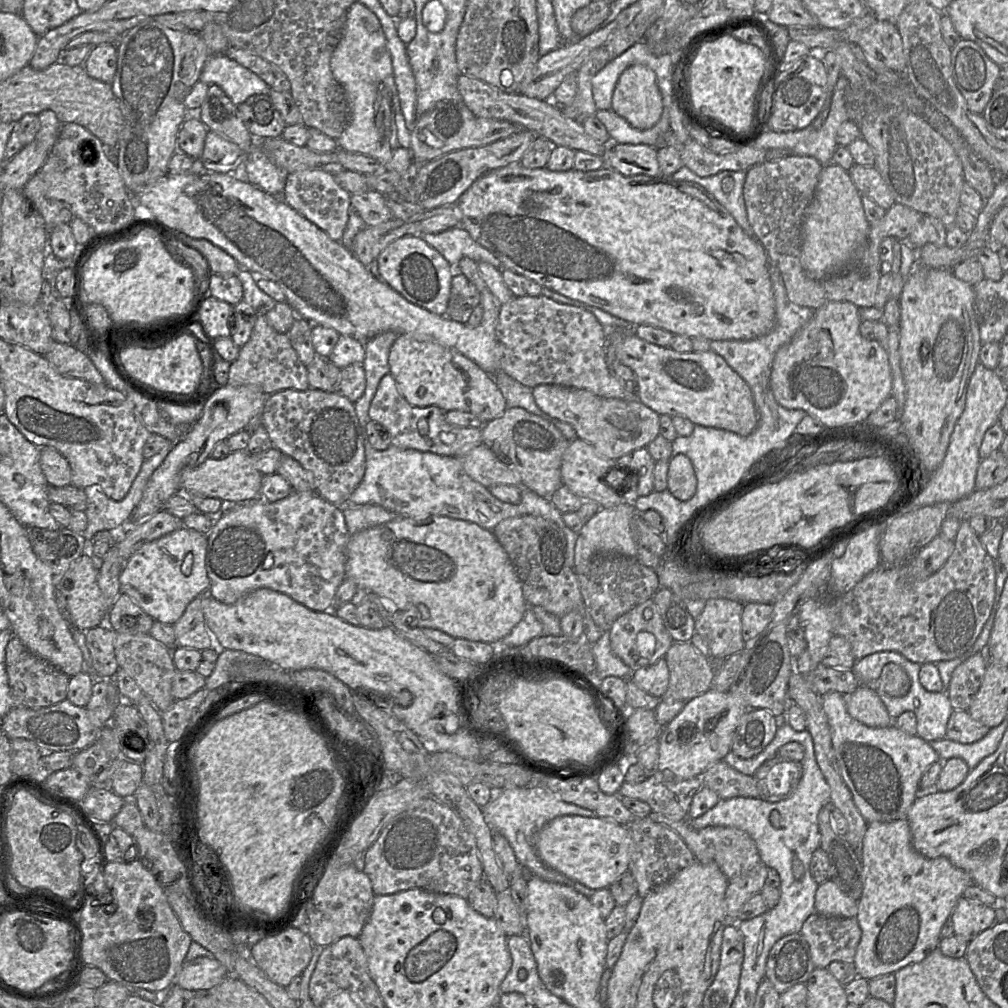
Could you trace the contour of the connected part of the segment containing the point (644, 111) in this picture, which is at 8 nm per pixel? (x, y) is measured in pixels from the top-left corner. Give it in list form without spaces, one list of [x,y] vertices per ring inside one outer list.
[[[642,64],[626,68],[615,85],[611,109],[639,130],[654,126],[663,111],[654,71]]]

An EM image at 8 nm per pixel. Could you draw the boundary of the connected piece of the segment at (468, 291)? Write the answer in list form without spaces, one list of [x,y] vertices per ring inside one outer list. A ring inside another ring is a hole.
[[[456,272],[451,282],[446,316],[454,321],[466,324],[473,309],[480,302],[481,295],[476,286],[466,276]]]

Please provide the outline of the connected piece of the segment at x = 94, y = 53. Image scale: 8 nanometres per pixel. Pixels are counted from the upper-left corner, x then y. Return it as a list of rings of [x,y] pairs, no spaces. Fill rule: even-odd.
[[[103,43],[92,47],[83,67],[92,78],[111,83],[117,68],[116,45]]]

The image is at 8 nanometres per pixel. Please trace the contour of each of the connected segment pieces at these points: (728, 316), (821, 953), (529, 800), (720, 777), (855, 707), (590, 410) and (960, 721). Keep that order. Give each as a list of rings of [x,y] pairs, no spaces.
[[[521,162],[488,171],[475,180],[460,196],[456,207],[461,214],[461,227],[503,265],[517,274],[569,298],[600,308],[631,325],[650,325],[690,338],[714,340],[751,340],[768,334],[775,324],[775,300],[769,273],[769,259],[763,245],[748,235],[731,213],[694,182],[678,181],[671,176],[624,176],[604,166],[594,171],[551,171],[547,167],[529,169]]]
[[[810,915],[800,934],[810,947],[815,968],[827,968],[831,962],[853,964],[861,939],[861,929],[856,918]]]
[[[546,787],[491,789],[491,800],[481,808],[486,823],[491,827],[493,832],[499,832],[508,840],[519,864],[528,869],[533,876],[537,876],[548,882],[570,886],[588,898],[594,894],[594,889],[588,888],[582,883],[547,866],[535,850],[534,836],[548,822],[558,816],[579,815],[589,818],[599,818],[598,814],[577,805],[564,802]]]
[[[723,760],[711,765],[702,775],[703,786],[716,792],[720,799],[758,798],[755,777],[742,774]]]
[[[860,684],[852,694],[844,696],[849,715],[860,723],[872,728],[894,724],[887,708],[873,689]]]
[[[541,384],[532,389],[537,406],[549,416],[573,427],[577,438],[591,444],[602,457],[617,460],[645,448],[659,435],[659,416],[635,399],[603,398],[594,393],[555,384]]]
[[[964,710],[952,711],[946,728],[946,738],[962,744],[981,740],[990,728],[976,721]]]

